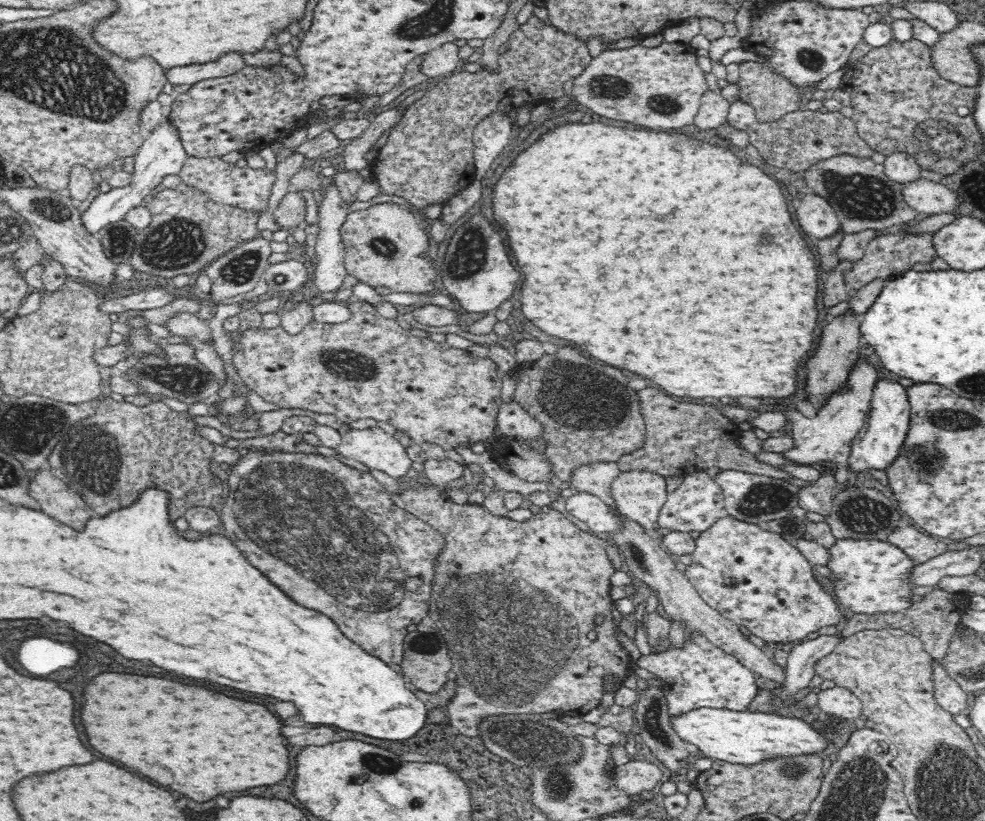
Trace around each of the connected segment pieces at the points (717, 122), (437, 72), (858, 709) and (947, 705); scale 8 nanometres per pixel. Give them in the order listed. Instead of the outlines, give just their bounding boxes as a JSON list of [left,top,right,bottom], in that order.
[[692,89,731,130],[420,43,463,80],[817,687,862,720],[933,668,969,715]]

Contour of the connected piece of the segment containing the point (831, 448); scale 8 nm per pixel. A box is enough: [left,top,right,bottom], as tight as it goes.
[781,355,878,483]

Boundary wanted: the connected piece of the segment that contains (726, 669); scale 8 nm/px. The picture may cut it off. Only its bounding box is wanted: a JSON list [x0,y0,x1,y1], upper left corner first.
[637,630,759,715]

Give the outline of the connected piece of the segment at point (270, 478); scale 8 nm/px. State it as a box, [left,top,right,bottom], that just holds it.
[219,450,444,664]

